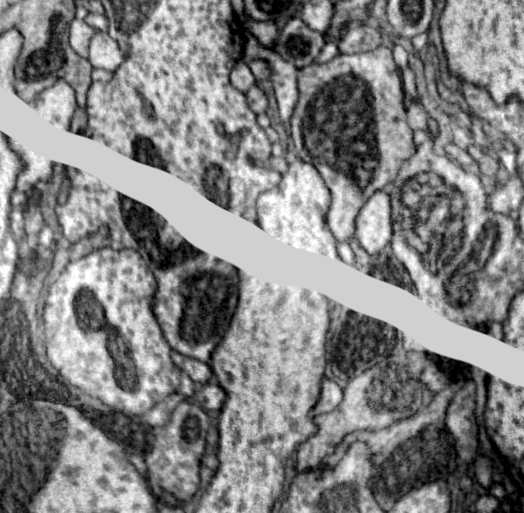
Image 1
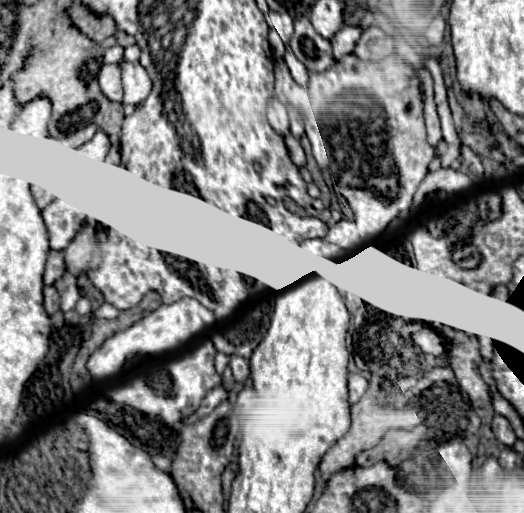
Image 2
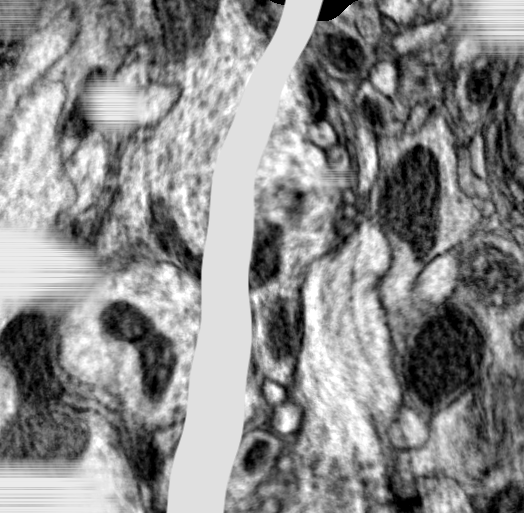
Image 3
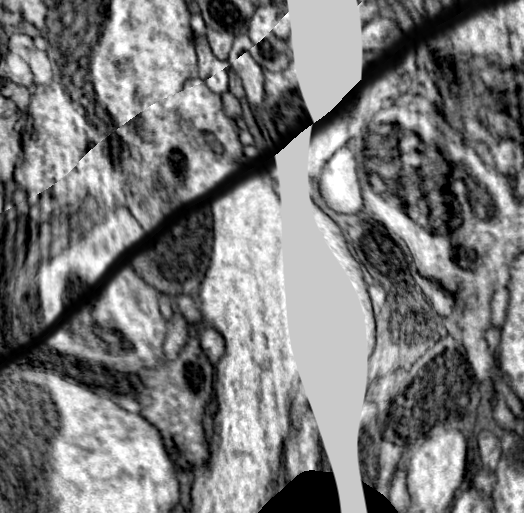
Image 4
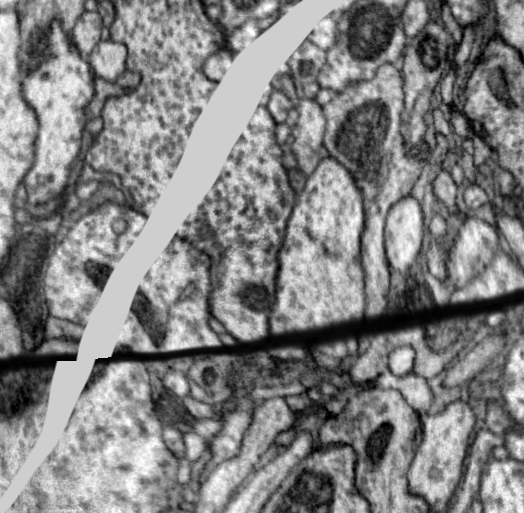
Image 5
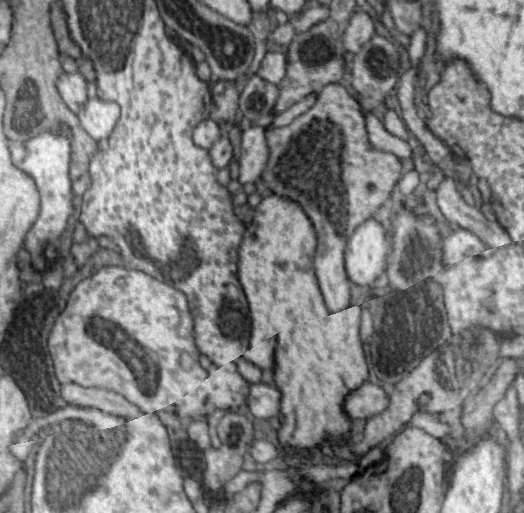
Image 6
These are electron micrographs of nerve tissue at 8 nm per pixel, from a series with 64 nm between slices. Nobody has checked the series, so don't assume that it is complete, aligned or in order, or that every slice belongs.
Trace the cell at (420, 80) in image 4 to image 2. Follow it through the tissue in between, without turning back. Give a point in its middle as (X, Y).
(473, 161)

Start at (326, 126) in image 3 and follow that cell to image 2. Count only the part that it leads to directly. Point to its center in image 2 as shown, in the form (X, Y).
(278, 117)

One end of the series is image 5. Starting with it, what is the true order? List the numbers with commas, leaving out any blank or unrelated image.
5, 6, 3, 1, 2, 4

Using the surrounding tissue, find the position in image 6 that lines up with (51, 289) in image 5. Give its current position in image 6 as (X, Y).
(58, 352)

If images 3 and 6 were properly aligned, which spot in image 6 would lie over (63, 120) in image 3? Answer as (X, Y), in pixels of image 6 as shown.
(6, 131)

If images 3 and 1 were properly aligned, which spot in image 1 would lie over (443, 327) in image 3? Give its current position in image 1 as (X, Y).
(383, 272)

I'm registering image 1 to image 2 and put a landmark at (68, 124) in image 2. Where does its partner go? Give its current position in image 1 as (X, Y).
(34, 73)

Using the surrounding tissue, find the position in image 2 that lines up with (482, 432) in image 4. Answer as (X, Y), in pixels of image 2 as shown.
(486, 453)

